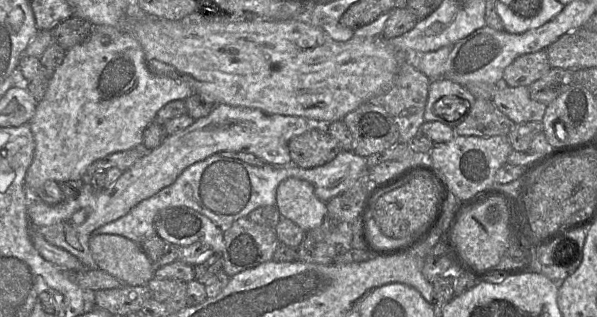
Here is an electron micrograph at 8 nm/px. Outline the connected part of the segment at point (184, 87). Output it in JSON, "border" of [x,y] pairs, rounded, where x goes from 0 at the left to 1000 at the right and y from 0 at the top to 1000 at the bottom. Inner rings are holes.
{"border":[[[157,79],[149,117],[141,132],[119,148],[111,164],[104,199],[90,221],[82,224],[80,281],[74,309],[62,325],[59,360],[49,385],[59,442],[59,479],[55,508],[42,558],[44,596],[49,609],[59,615],[59,603],[80,568],[104,574],[141,565],[147,524],[159,505],[191,479],[216,473],[224,464],[240,464],[238,445],[241,410],[258,382],[263,353],[286,319],[310,319],[323,293],[325,284],[312,259],[293,252],[280,240],[256,233],[246,211],[240,155],[228,120],[184,79]]]}

